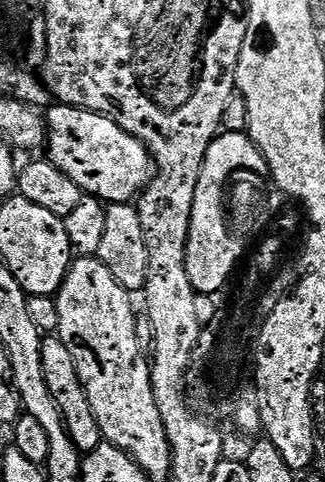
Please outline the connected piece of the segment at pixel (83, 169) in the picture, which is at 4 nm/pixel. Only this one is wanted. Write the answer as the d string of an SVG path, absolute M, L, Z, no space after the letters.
M55 103L53 107L44 112L44 148L50 151L50 163L72 178L85 195L96 196L111 204L133 201L152 176L152 157L145 146L132 134L120 130L120 126L116 126L116 122L107 116L67 104Z

